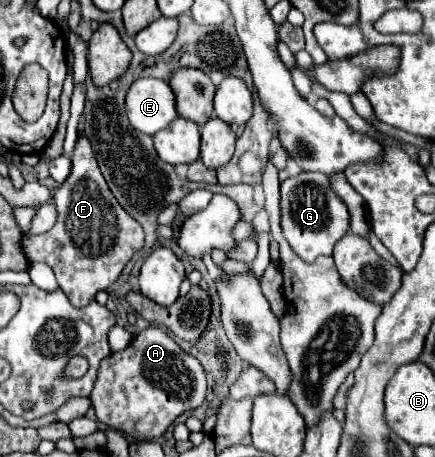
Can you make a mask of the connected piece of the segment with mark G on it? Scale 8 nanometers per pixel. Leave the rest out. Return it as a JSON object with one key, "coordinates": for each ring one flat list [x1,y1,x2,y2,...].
{"coordinates":[[301,172,281,182,281,228,293,252,311,264,317,256,331,256,335,242,347,234,349,210,333,194,325,174]]}

